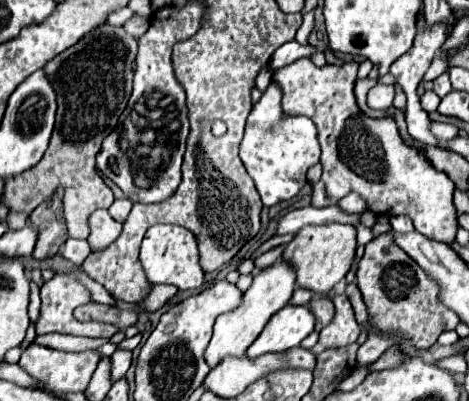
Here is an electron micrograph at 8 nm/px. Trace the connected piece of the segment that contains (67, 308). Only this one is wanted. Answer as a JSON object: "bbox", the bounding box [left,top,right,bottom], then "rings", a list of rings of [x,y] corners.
{"bbox":[35,274,117,338],"rings":[[[55,274],[41,288],[41,312],[39,312],[39,320],[35,322],[37,334],[61,332],[61,334],[89,336],[89,338],[111,338],[117,332],[115,326],[101,324],[101,322],[79,322],[79,320],[75,320],[73,310],[83,302],[91,302],[89,292],[87,290],[69,290],[69,274]]]}

